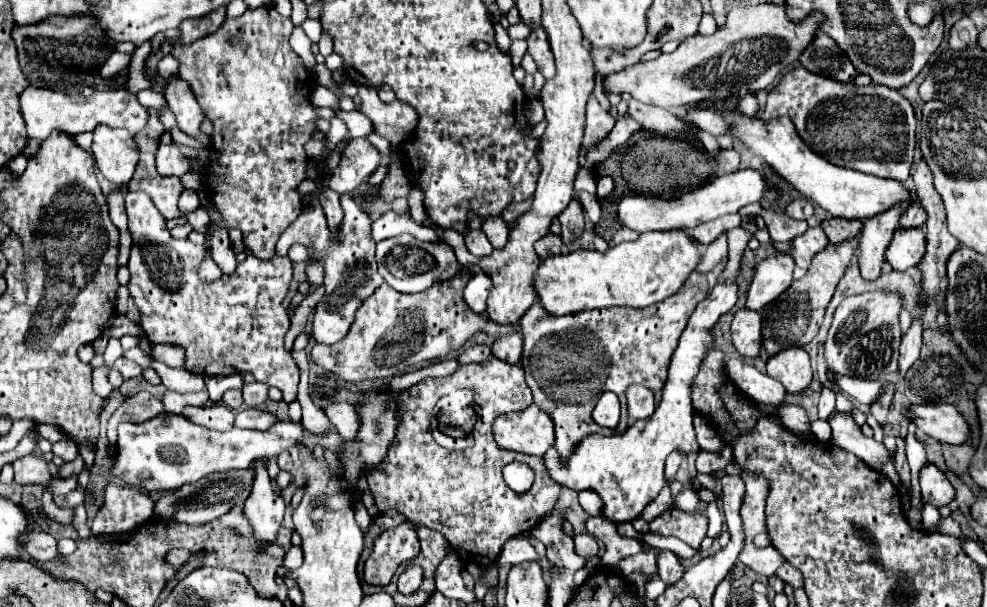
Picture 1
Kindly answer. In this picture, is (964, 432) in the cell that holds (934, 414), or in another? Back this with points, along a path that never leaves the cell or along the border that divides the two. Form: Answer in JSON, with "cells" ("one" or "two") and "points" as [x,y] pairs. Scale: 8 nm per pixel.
{"cells":"one","points":[[952,419]]}

